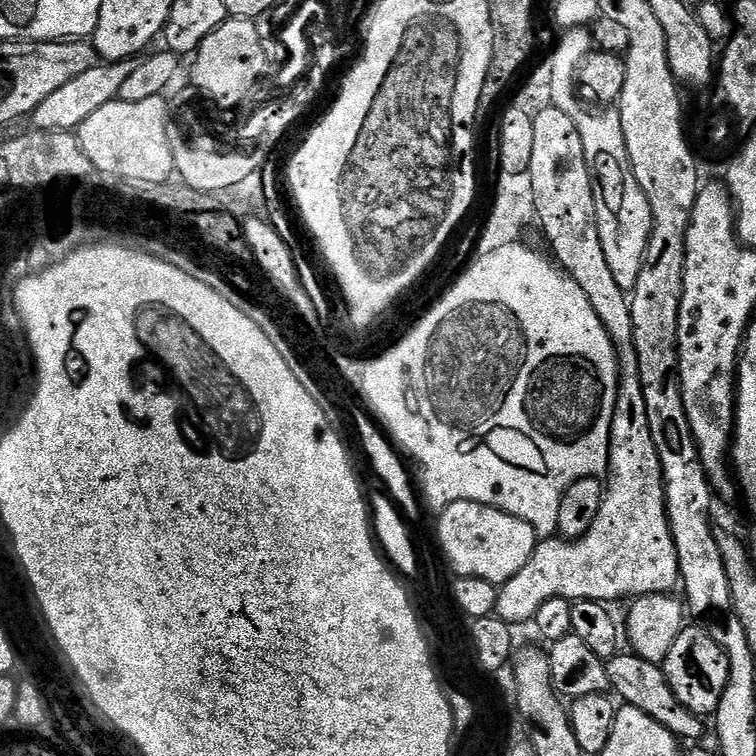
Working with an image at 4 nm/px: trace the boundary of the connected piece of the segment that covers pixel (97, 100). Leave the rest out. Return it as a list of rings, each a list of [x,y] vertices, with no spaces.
[[[114,60],[111,62],[98,62],[90,70],[85,70],[83,74],[78,74],[78,78],[70,78],[66,86],[61,86],[59,90],[54,90],[42,106],[38,106],[32,111],[30,117],[31,127],[38,132],[71,132],[75,133],[90,118],[90,114],[102,110],[110,102],[119,100],[119,91],[124,85],[126,78],[130,77],[136,68],[137,61]]]

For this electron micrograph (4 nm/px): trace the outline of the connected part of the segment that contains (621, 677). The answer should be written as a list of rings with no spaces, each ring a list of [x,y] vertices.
[[[617,654],[607,657],[608,683],[611,691],[627,707],[642,710],[642,714],[650,714],[654,722],[666,726],[666,730],[673,732],[677,740],[687,742],[687,740],[702,739],[705,721],[690,710],[686,710],[686,706],[682,706],[682,702],[674,698],[674,690],[670,690],[670,682],[666,682],[663,667],[654,662],[646,662],[641,656],[635,654],[627,655]]]

